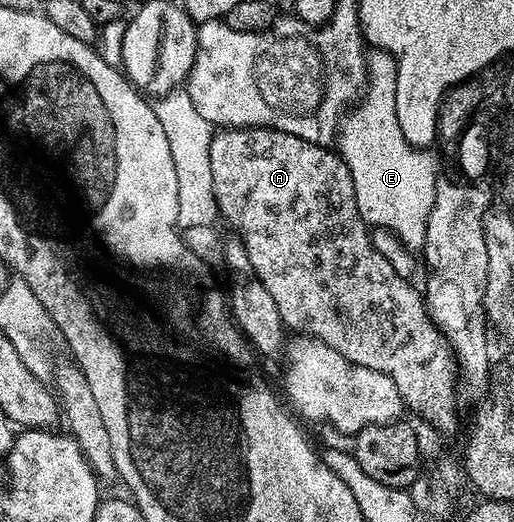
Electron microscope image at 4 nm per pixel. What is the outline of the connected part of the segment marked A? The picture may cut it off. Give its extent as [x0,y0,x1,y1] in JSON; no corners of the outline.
[209,128,457,432]

